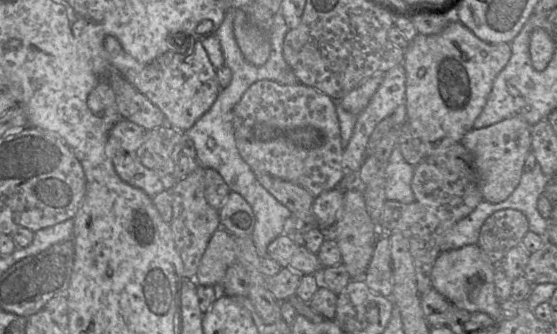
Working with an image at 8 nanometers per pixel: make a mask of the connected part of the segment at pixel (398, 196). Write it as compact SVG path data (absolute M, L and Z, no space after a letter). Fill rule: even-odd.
M397 145L385 166L385 195L387 200L404 204L414 202L415 196L411 187L415 166L408 164Z

